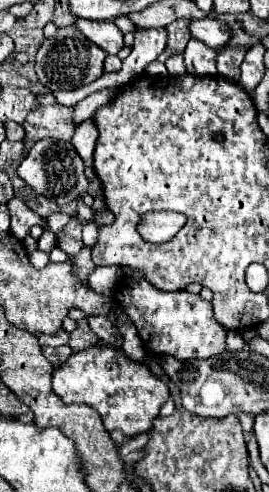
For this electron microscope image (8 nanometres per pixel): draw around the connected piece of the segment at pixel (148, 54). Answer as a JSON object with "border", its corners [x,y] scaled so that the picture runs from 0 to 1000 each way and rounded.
{"border":[[[506,59],[498,67],[498,96],[491,108],[461,120],[461,132],[439,148],[387,148],[372,161],[357,161],[349,169],[297,177],[283,185],[245,185],[245,189],[201,189],[208,201],[223,209],[238,209],[245,217],[283,213],[290,205],[305,205],[320,193],[364,185],[364,181],[439,181],[476,173],[498,157],[513,157],[535,136],[550,128],[565,128],[602,104],[617,100],[617,59]]]}

